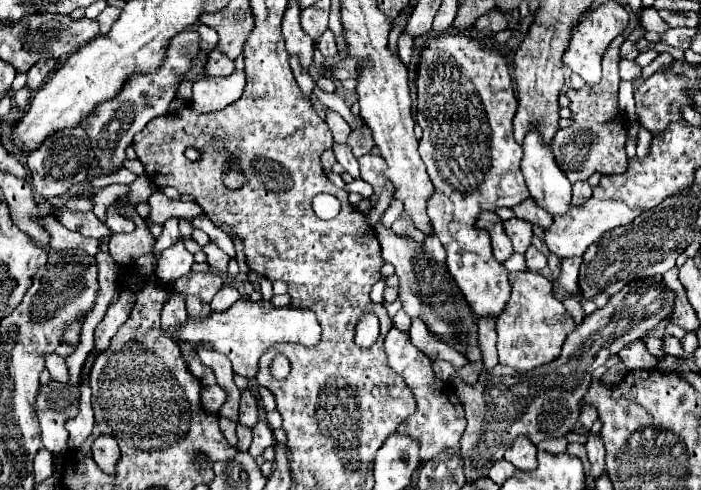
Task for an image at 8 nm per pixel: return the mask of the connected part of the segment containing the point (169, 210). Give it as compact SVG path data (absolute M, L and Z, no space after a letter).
M161 190L155 191L148 199L150 205L149 220L163 225L171 217L193 218L204 214L196 202L183 202L168 199Z

